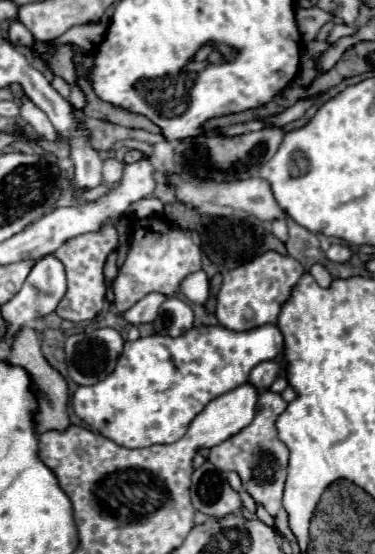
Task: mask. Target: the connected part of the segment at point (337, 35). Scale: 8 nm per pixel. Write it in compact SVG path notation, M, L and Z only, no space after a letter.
M338 24L338 26L334 26L332 34L328 36L328 42L336 42L336 40L340 40L342 36L354 36L354 32L356 32L356 28L354 28L354 26L348 26L348 24Z

